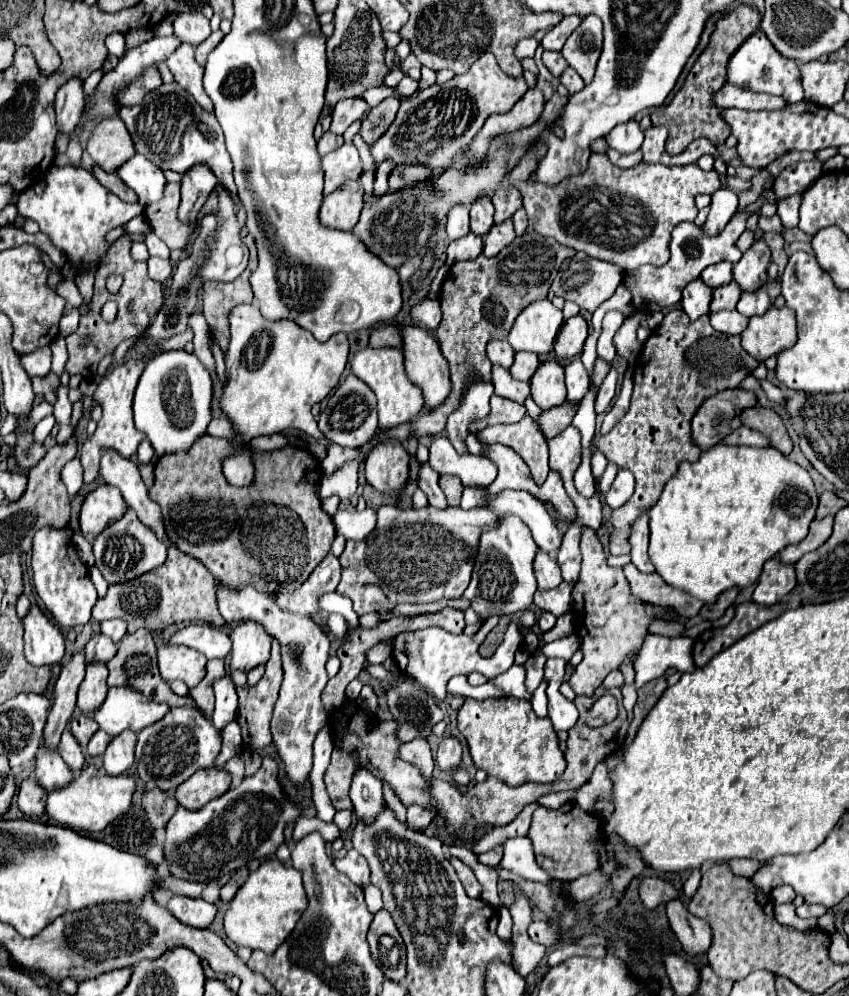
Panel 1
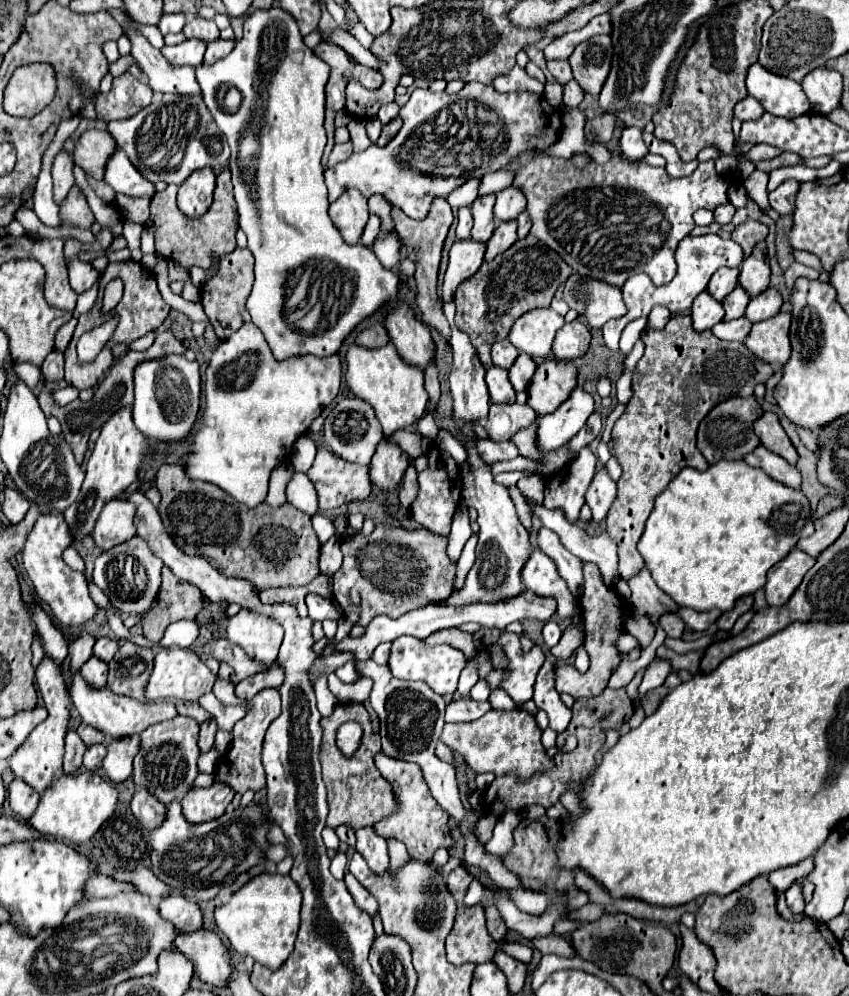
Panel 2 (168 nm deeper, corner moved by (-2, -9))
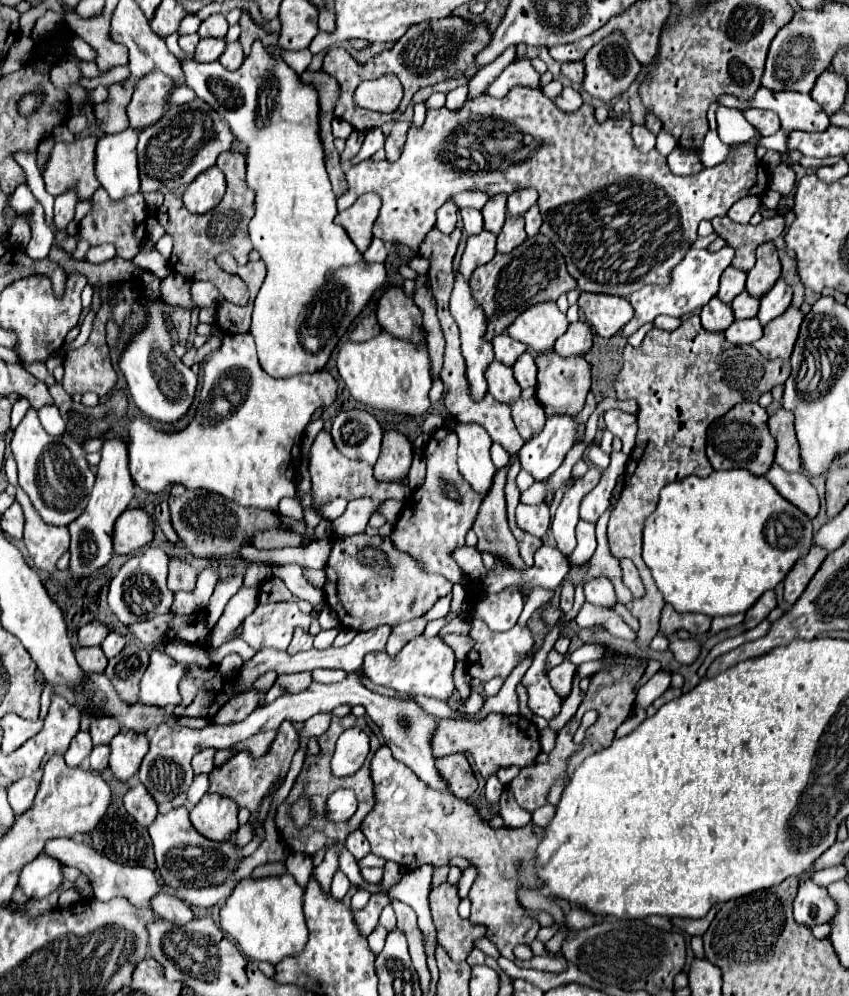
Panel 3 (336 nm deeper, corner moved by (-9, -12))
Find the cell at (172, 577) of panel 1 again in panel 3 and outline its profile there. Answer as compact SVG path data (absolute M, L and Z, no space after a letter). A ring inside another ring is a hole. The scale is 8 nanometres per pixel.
M175 560L169 562L169 588L171 590L193 592L195 582L197 582L197 572L191 564L175 564Z

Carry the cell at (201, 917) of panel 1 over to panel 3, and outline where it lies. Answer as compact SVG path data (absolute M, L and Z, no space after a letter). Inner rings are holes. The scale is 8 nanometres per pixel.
M159 894L155 896L155 900L151 900L151 908L155 910L155 914L163 920L169 920L173 924L187 924L195 918L193 910L189 904L181 902L179 898L167 896L167 894Z

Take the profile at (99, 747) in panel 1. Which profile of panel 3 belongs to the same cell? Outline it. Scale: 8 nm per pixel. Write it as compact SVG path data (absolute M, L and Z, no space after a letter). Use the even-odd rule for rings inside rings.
M95 746L93 752L91 752L91 756L89 756L91 770L95 770L95 772L105 770L109 766L109 754L111 754L109 746Z

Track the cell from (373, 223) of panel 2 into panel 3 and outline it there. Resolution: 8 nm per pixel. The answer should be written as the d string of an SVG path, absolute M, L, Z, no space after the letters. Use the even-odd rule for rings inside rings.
M373 238L371 246L363 252L363 258L365 258L367 262L385 262L385 258L387 258L387 248L385 248L385 244L383 244L379 238Z

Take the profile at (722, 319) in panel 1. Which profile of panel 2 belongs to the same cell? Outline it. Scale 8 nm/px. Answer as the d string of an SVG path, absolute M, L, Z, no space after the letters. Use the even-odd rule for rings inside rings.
M740 317L734 321L720 321L712 329L712 333L724 341L744 341L750 333L750 327L752 327L752 323L746 317Z

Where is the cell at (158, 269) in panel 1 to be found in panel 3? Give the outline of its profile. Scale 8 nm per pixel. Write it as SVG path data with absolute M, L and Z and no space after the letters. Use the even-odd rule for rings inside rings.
M191 282L191 298L197 304L197 308L217 306L219 292L211 282Z

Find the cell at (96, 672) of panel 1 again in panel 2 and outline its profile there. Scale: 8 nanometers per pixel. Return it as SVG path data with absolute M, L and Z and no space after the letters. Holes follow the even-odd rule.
M92 655L80 667L80 673L92 687L104 687L106 685L106 677L108 677L108 665L104 661L100 661L96 655Z

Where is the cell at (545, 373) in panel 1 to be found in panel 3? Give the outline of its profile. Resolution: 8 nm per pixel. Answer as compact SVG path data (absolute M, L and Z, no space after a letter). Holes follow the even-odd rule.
M545 352L537 360L537 400L541 402L547 416L569 414L575 416L585 406L585 396L591 386L591 372L585 358L561 358L555 352Z

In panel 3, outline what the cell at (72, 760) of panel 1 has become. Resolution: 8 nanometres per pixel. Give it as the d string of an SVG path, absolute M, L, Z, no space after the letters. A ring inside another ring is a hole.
M79 730L77 736L71 740L69 750L65 752L65 762L67 762L71 768L77 768L77 766L81 766L83 760L91 754L91 750L93 750L93 744L91 744L89 732Z

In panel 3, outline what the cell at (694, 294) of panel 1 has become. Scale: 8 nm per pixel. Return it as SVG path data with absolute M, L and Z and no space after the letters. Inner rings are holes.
M711 298L701 310L701 324L709 332L723 332L733 324L733 312L719 298Z

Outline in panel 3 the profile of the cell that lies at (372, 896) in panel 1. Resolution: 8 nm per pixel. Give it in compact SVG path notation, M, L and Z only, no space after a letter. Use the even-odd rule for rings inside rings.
M377 926L371 934L369 934L369 946L375 954L379 954L383 950L383 944L385 944L385 938L387 938L387 930L383 926Z

